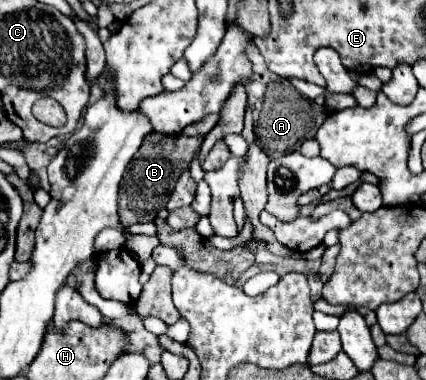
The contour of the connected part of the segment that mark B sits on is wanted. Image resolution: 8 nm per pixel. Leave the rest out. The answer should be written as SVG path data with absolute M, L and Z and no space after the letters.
M159 132L147 134L139 152L129 162L119 190L119 218L123 226L155 220L157 212L167 206L169 194L175 188L175 182L189 168L191 160L199 152L201 142L203 142L203 136L187 138L183 134L177 134L177 136L165 136Z

